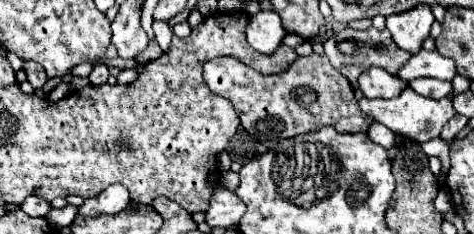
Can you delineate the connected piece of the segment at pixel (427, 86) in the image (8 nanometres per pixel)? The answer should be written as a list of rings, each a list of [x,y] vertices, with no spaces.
[[[413,79],[409,83],[409,87],[415,93],[419,93],[423,97],[431,97],[431,99],[441,99],[451,93],[451,83],[441,81],[441,79]]]

